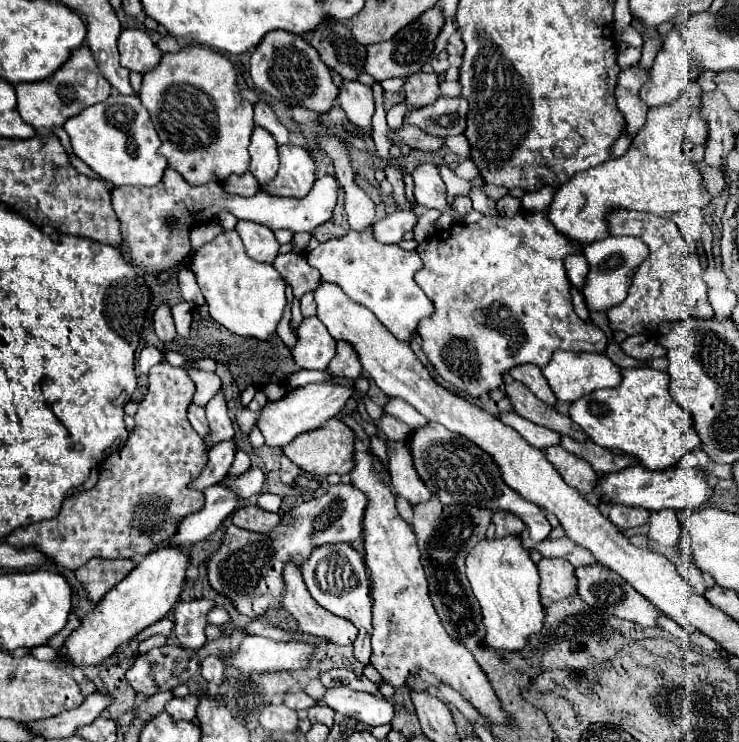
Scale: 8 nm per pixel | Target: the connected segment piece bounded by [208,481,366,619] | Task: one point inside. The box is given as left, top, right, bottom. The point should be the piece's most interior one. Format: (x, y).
(247, 569)

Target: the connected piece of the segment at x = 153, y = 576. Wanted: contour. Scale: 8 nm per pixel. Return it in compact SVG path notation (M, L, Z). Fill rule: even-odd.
M168 547L168 549L160 549L156 553L148 553L132 571L128 577L124 577L116 587L112 587L94 607L92 613L88 613L82 621L82 625L64 641L64 665L74 665L74 667L92 667L98 665L102 661L106 661L108 657L112 657L116 653L118 647L128 645L140 631L144 631L146 627L154 625L156 621L164 619L166 613L174 607L174 603L180 597L182 591L182 583L184 583L184 575L186 575L186 567L188 567L188 557L176 549L176 547Z

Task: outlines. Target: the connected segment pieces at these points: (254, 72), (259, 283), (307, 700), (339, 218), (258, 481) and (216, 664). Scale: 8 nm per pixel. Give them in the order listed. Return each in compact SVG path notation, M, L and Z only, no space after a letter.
M272 31L264 35L260 47L252 51L250 77L258 89L278 101L286 105L302 105L316 113L328 111L338 95L338 87L334 85L328 67L324 67L318 51L300 35L288 35L286 31Z
M224 231L214 241L202 245L194 253L192 273L196 275L202 295L206 297L210 317L224 325L230 333L268 339L276 331L288 305L284 295L286 283L272 263L260 263L246 255L242 239L236 231Z
M298 691L298 693L286 693L284 703L286 703L290 709L298 711L298 709L310 709L312 705L316 705L316 699L308 697L304 691Z
M340 191L332 219L328 219L320 227L316 227L312 235L320 243L324 243L324 241L330 241L330 239L340 239L344 233L348 233L348 223L346 223L346 215L344 215L344 193Z
M252 467L250 471L246 471L240 479L232 481L230 485L234 487L234 491L240 499L248 499L248 497L260 493L262 483L264 483L264 473L258 467Z
M212 655L212 657L206 657L202 661L202 677L212 685L212 687L220 687L224 683L224 663Z

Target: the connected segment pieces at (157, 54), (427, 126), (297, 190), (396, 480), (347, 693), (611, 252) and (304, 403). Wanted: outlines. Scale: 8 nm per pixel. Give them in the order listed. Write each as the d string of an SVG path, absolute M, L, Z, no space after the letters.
M124 29L118 37L118 51L120 65L142 75L156 67L162 59L162 51L152 43L148 33L140 29Z
M440 97L440 99L436 99L436 103L428 105L428 107L412 109L404 121L408 125L420 127L422 131L428 131L428 135L448 137L448 135L464 133L466 113L468 113L466 99Z
M280 145L280 171L274 181L266 185L266 191L272 195L286 195L286 197L304 197L312 183L316 165L310 153L296 145Z
M392 441L388 443L388 453L390 453L390 479L392 487L398 497L406 499L412 507L416 503L424 503L432 497L432 493L424 487L420 477L416 475L412 467L412 457L408 451L406 441Z
M348 687L326 689L326 695L320 699L326 707L332 707L336 713L354 717L368 725L384 725L394 717L394 705L382 695L360 693Z
M606 237L584 247L584 257L590 265L590 271L582 287L582 297L586 301L588 311L608 311L610 307L622 303L626 299L634 271L646 259L646 255L648 247L636 237Z
M330 375L324 383L308 383L304 387L288 391L278 401L268 401L266 407L260 411L260 417L256 421L258 429L262 431L266 445L270 447L284 447L298 435L322 427L330 417L336 417L344 411L346 403L352 399L356 379L336 379L336 375Z

